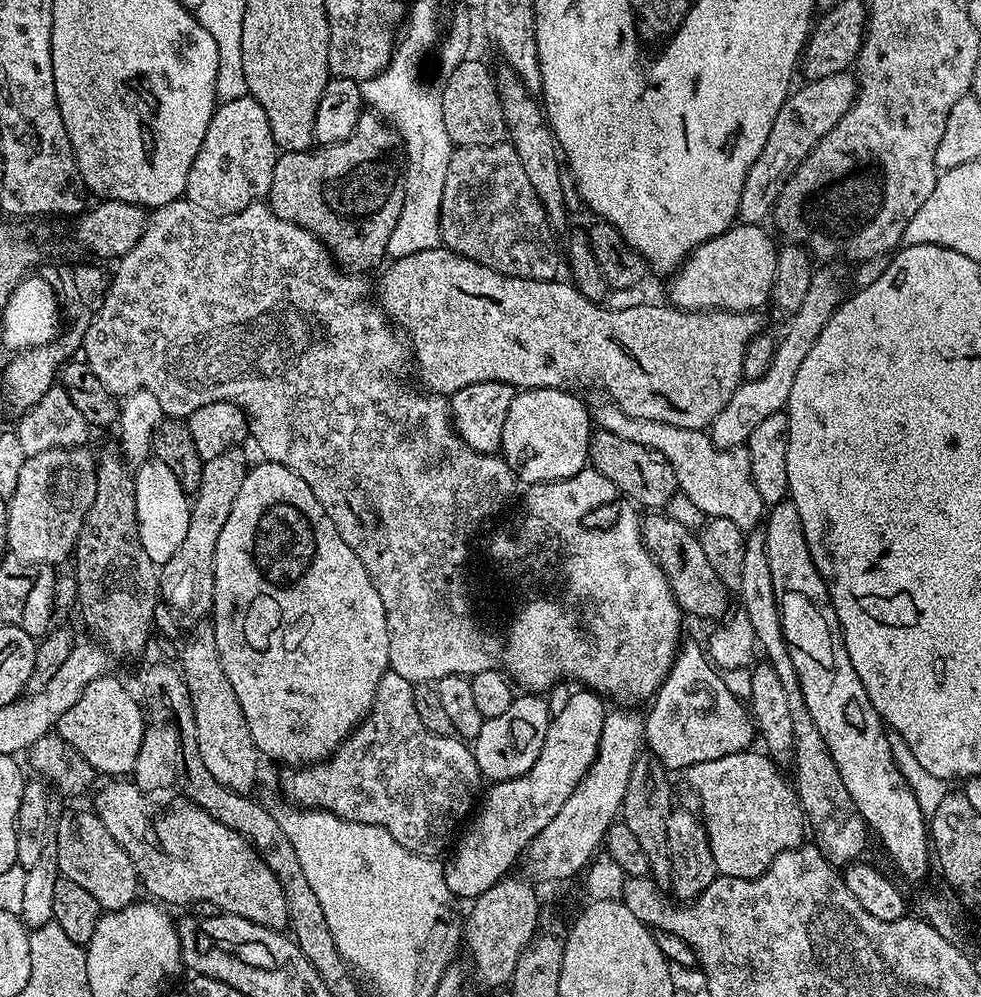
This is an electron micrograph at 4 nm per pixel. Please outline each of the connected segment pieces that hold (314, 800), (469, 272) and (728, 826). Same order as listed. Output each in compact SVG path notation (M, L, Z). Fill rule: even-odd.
M391 670L385 672L382 682L378 686L376 697L372 703L372 711L369 712L368 715L364 717L363 722L358 724L356 729L340 743L336 752L332 753L327 760L319 764L296 766L285 772L288 773L284 776L284 792L289 796L285 797L287 797L297 809L333 812L339 820L349 820L350 822L358 822L359 824L378 826L382 830L389 832L402 846L406 846L406 850L410 850L419 856L430 856L433 858L439 857L441 855L439 852L442 851L448 843L450 843L449 845L453 843L458 829L469 819L470 813L473 811L472 799L475 798L476 791L479 790L480 784L482 785L480 767L476 761L475 751L473 751L465 741L457 738L455 735L436 736L430 730L426 730L426 726L422 726L422 718L418 718L418 709L414 707L414 686L406 678L402 678L402 674L394 674Z
M443 246L398 257L389 264L380 276L380 285L375 285L375 299L384 315L410 341L419 383L429 393L445 398L474 382L491 380L506 382L517 390L597 384L608 391L607 399L633 420L704 430L734 398L734 390L744 380L742 358L746 346L762 332L756 312L683 312L667 303L604 308L608 306L587 300L571 282L505 276Z
M749 750L739 752L738 754L726 754L726 758L714 758L710 762L698 762L692 768L687 769L686 776L688 776L688 784L696 791L696 796L700 799L698 812L704 821L704 829L708 835L708 841L710 842L710 854L714 854L714 862L716 863L716 870L719 875L753 880L754 878L758 878L771 866L774 862L774 858L778 858L778 854L782 854L791 848L799 848L801 844L805 843L806 817L804 812L800 809L800 799L796 796L793 781L789 779L789 777L787 780L780 772L783 772L781 765L775 764L771 756L760 750Z

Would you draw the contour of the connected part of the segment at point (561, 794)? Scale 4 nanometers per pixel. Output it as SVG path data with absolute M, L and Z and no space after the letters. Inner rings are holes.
M591 690L576 691L580 692L574 693L557 712L555 709L554 715L549 719L546 742L542 742L542 750L538 754L534 766L530 766L530 770L526 770L526 774L522 774L518 778L495 781L489 787L492 789L489 790L488 797L484 800L484 809L480 813L477 811L475 813L476 821L474 821L474 816L471 823L463 829L464 837L462 837L462 832L459 837L460 845L458 845L459 840L455 845L455 848L457 847L456 857L453 858L452 864L450 862L444 864L446 886L451 890L453 897L471 902L486 890L490 890L490 886L494 886L509 875L515 869L512 867L518 864L523 857L528 843L542 830L546 830L546 826L550 826L550 818L554 818L554 814L558 814L558 810L562 810L562 806L568 801L570 794L574 794L574 790L592 769L592 764L596 761L596 751L600 749L600 735L606 715L605 701Z

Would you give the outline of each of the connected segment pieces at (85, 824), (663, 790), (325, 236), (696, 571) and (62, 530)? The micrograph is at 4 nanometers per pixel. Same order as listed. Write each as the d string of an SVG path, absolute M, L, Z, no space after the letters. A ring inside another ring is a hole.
M61 811L54 824L54 835L61 877L70 882L78 882L78 886L84 887L100 903L104 912L117 912L137 899L138 881L134 862L130 862L126 850L122 850L122 846L110 838L110 830L102 826L95 811Z
M651 754L637 755L630 770L630 778L624 795L622 822L630 826L634 839L640 843L648 859L648 871L657 887L667 889L672 883L670 874L670 850L666 846L666 822L670 818L674 801L672 801L672 784L668 781L669 769L665 768Z
M365 110L360 113L358 126L354 130L354 134L350 134L350 138L346 138L342 142L316 146L306 152L280 152L276 158L274 178L270 182L270 190L268 191L266 200L272 212L278 214L278 218L282 218L286 222L294 222L298 226L302 226L314 233L325 244L328 251L332 253L332 259L336 261L341 269L353 274L364 274L367 273L367 268L374 267L380 259L385 259L388 256L387 243L394 231L394 226L398 225L398 218L402 213L403 198L406 197L406 178L404 174L405 152L399 133L389 125L387 120L381 119L376 112Z
M667 514L645 516L648 517L643 517L642 520L644 545L647 546L648 553L655 558L662 574L666 574L681 613L688 615L689 612L700 620L719 621L729 611L730 589L718 578L718 574L714 574L714 566L710 566L706 554L702 551L699 535L681 523L674 522Z
M87 447L55 448L42 454L30 456L18 474L18 486L8 500L8 551L22 558L27 564L50 564L59 566L64 559L76 551L76 539L82 530L86 510L94 506L94 494L98 490L96 481L97 457L88 453Z

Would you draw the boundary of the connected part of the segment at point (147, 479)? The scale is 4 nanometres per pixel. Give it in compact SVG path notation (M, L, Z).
M150 458L137 467L135 482L135 510L138 514L139 537L142 548L157 566L174 556L179 543L186 538L191 501L174 472L164 462Z

